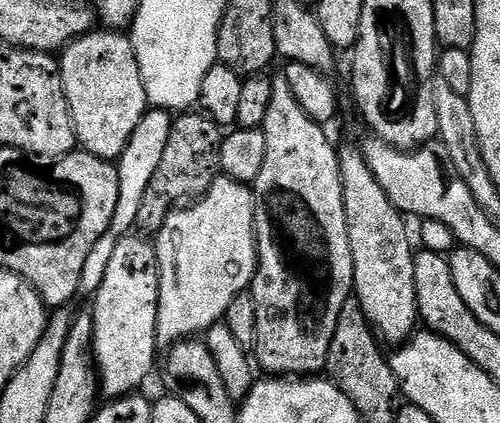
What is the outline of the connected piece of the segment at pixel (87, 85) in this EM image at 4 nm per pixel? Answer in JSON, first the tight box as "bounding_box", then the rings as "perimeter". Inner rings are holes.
{"bounding_box":[59,29,150,160],"perimeter":[[[94,29],[87,35],[81,35],[60,52],[59,74],[73,118],[73,128],[77,131],[78,144],[100,159],[120,160],[131,141],[131,133],[135,133],[139,121],[143,121],[146,111],[150,110],[132,38],[112,29]]]}

